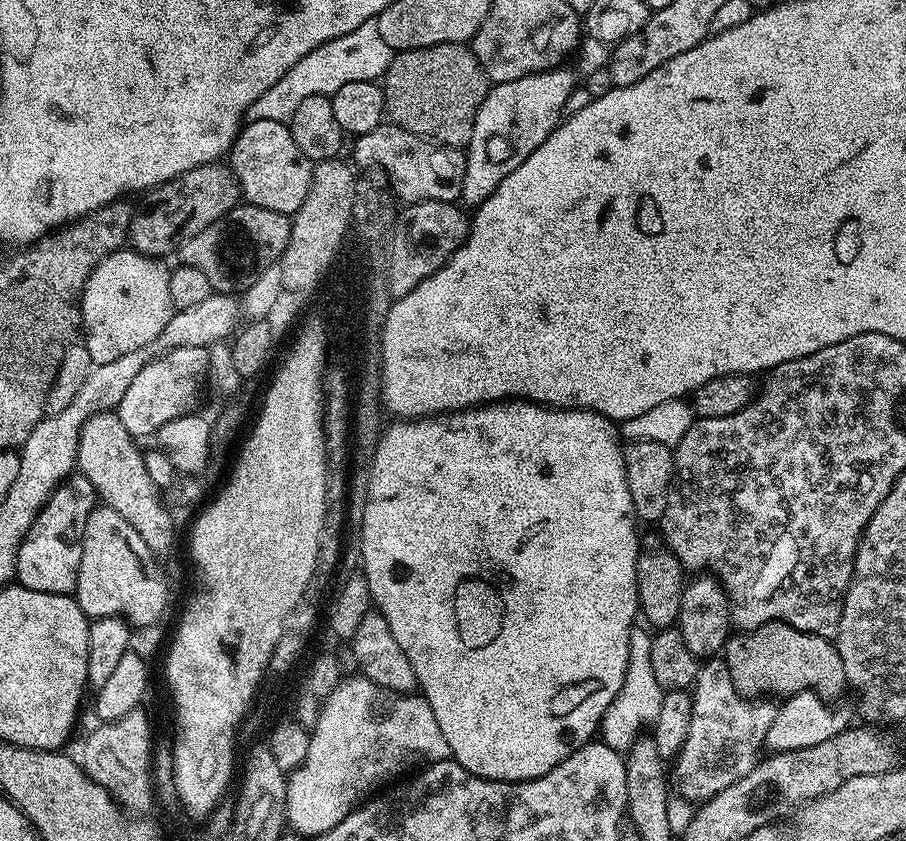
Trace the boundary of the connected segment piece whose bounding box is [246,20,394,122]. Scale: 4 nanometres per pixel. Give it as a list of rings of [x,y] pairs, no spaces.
[[[375,20],[362,22],[358,30],[346,34],[342,38],[334,38],[306,54],[258,102],[254,102],[246,113],[248,120],[269,120],[270,122],[291,121],[294,110],[298,110],[298,105],[305,98],[310,98],[310,94],[327,96],[331,98],[335,92],[342,90],[346,82],[362,82],[363,80],[379,81],[384,75],[384,71],[390,66],[394,50],[386,43],[382,34],[378,34],[378,26]]]

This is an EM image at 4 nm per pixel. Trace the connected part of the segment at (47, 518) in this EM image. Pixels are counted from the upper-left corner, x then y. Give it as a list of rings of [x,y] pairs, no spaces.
[[[73,474],[57,485],[18,550],[15,579],[23,588],[63,596],[75,593],[86,518],[90,518],[97,504],[94,486],[84,476]]]

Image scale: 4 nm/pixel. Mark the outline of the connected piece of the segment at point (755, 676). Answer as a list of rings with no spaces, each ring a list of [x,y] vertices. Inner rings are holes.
[[[771,620],[749,632],[737,631],[729,635],[728,641],[724,643],[722,659],[730,670],[730,678],[736,689],[749,698],[760,698],[765,694],[772,698],[777,698],[776,696],[787,698],[800,691],[812,691],[824,701],[836,702],[839,701],[838,698],[843,694],[844,688],[846,689],[842,658],[835,643],[827,636],[803,632],[780,620]]]

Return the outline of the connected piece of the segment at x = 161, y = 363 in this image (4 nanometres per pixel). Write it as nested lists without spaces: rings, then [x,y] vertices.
[[[176,347],[142,368],[130,382],[116,409],[119,421],[133,438],[155,435],[166,422],[193,413],[208,373],[208,351],[202,347]]]

